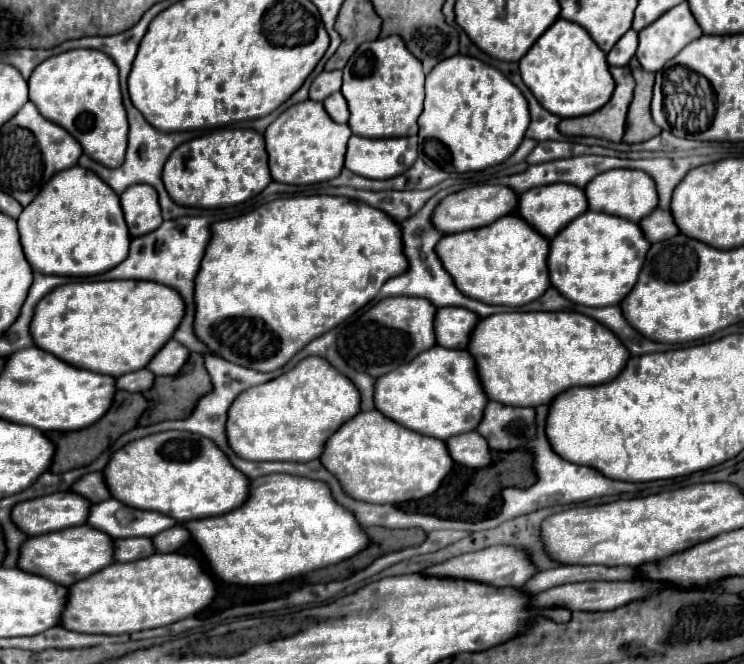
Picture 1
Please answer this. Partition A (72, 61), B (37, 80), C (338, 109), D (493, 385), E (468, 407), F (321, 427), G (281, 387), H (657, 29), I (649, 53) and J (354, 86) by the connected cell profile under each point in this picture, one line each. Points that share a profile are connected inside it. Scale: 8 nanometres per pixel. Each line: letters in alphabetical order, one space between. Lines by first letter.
A B
C
D
E
F G
H I
J

